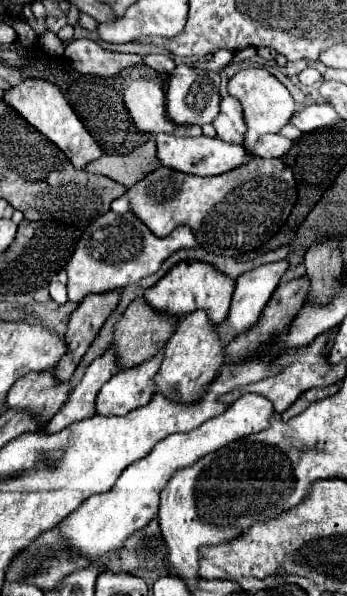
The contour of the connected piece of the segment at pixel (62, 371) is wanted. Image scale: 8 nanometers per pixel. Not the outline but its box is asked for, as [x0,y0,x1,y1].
[54,289,122,381]

